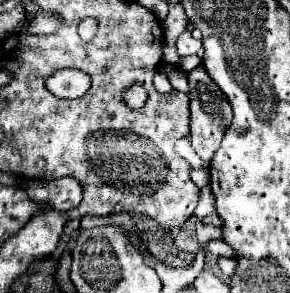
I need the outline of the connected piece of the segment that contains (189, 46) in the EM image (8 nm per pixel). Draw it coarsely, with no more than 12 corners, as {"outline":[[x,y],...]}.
{"outline":[[185,32],[177,38],[177,54],[185,58],[197,54],[201,42]]}

